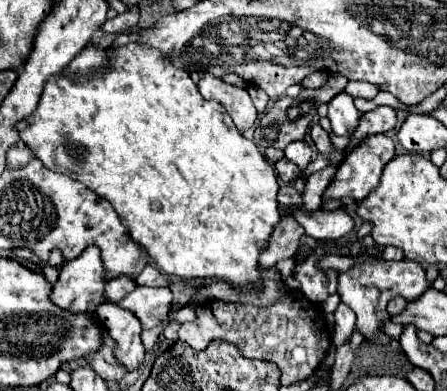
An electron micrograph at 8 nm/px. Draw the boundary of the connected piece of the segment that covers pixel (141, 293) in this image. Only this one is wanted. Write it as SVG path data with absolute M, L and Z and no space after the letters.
M135 287L119 301L119 307L131 311L143 329L153 329L169 317L173 293L167 287Z

